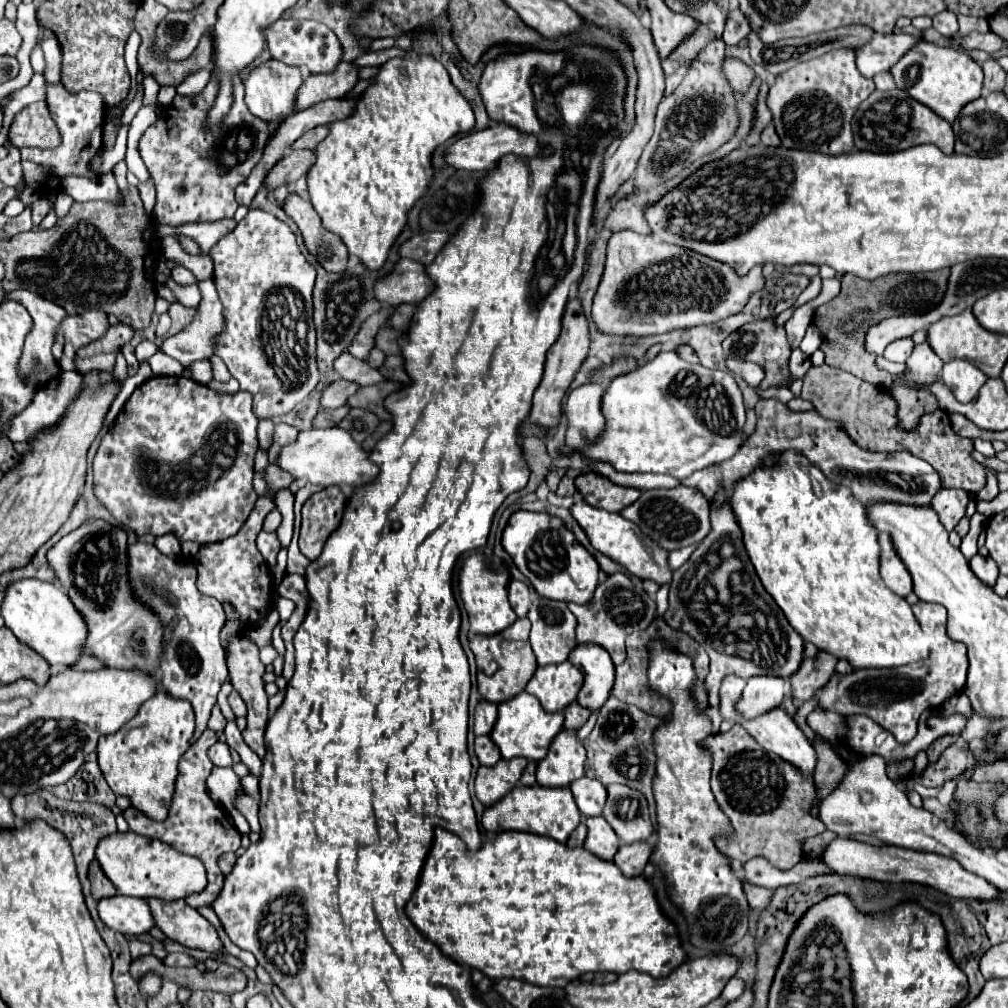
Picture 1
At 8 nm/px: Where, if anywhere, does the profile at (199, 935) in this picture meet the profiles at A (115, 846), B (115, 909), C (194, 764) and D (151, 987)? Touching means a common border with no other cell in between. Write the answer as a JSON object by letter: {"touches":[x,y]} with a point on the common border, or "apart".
{"A":{"touches":[164,899]},"B":{"touches":[150,911]},"C":{"touches":[189,905]},"D":"apart"}

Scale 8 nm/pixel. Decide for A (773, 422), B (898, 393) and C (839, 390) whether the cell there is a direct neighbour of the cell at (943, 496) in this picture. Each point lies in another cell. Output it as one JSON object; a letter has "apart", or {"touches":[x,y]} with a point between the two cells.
{"A":{"touches":[934,494]},"B":"apart","C":{"touches":[959,488]}}

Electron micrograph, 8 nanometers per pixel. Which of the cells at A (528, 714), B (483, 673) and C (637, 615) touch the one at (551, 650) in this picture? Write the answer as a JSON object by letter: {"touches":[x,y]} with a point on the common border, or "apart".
{"A":"apart","B":{"touches":[530,642]},"C":{"touches":[576,621]}}

